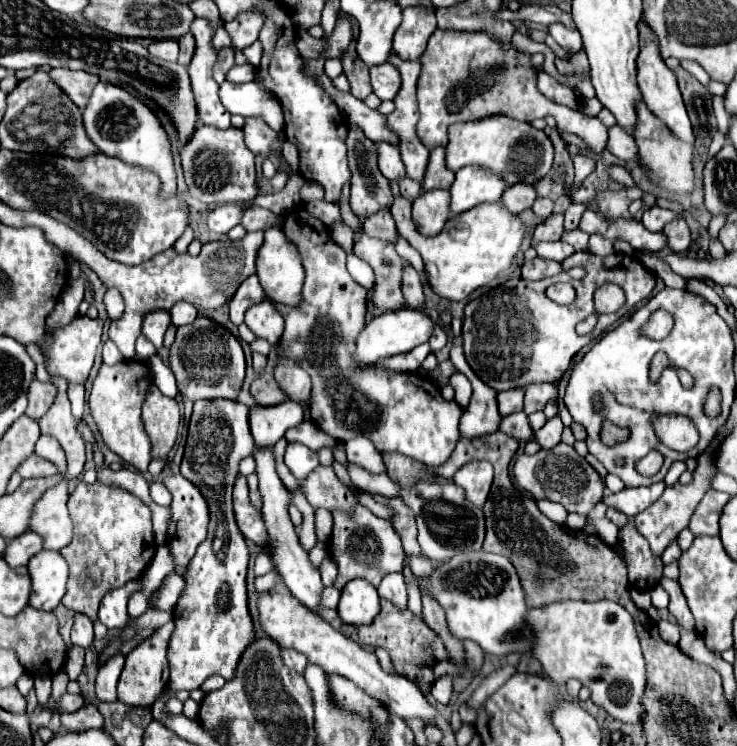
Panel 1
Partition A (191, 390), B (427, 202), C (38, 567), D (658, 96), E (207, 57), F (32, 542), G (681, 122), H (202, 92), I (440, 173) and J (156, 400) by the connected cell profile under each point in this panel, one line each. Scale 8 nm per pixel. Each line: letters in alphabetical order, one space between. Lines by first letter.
A
B
C
D G
E H
F
I
J

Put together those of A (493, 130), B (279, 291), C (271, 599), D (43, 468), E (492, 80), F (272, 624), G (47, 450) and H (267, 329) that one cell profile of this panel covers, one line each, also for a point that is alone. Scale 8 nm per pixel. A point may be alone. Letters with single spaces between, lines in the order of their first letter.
A
B
C F
D
E
G
H

